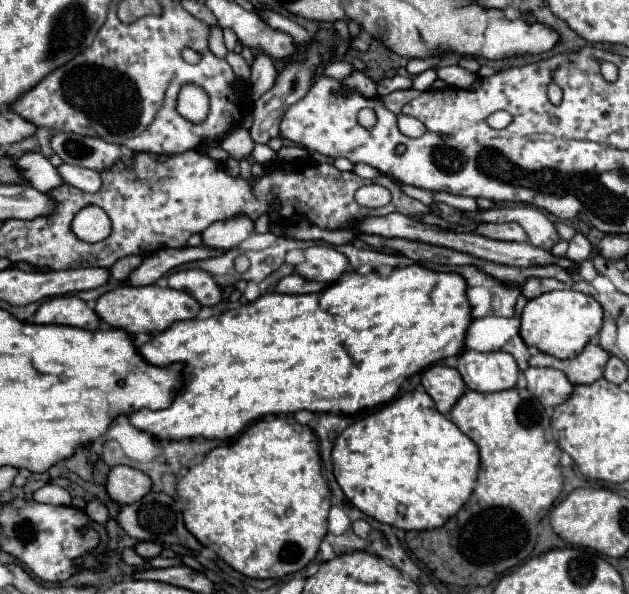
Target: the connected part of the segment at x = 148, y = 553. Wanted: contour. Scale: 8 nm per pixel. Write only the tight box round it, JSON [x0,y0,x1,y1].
[135,542,163,558]

